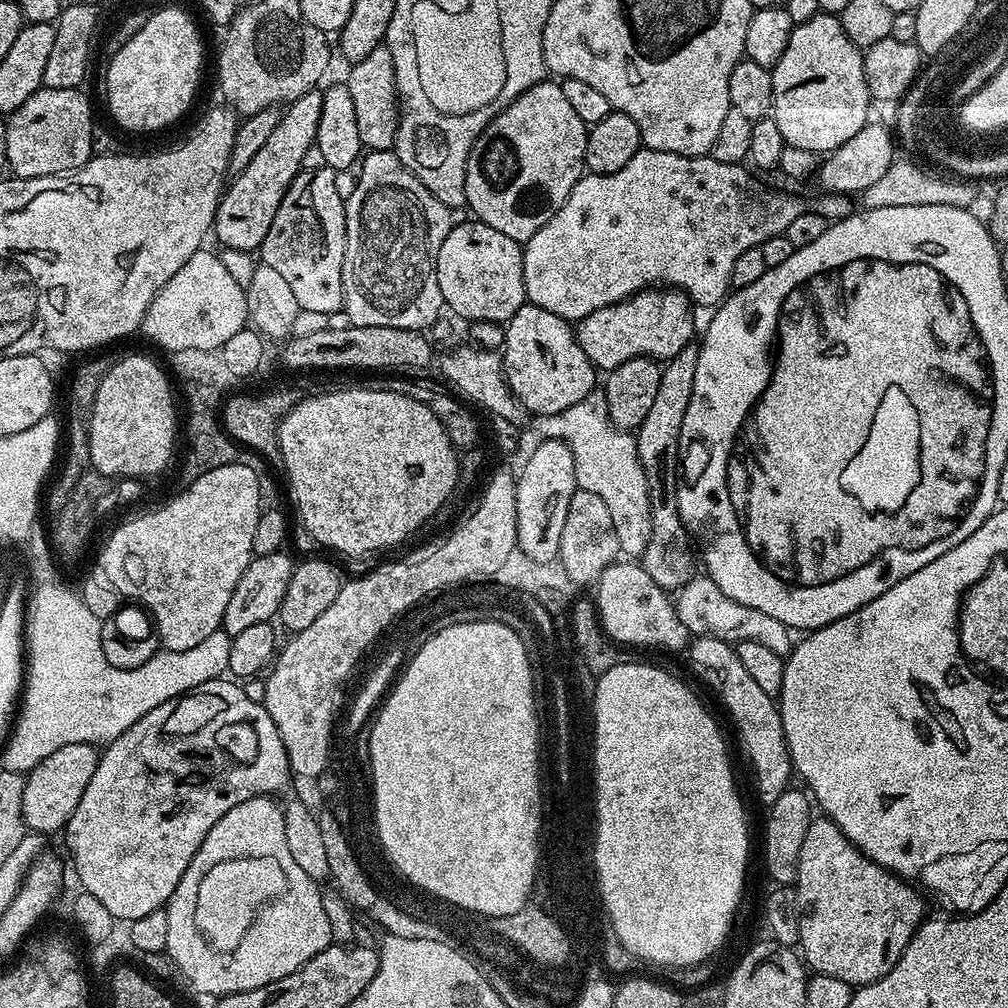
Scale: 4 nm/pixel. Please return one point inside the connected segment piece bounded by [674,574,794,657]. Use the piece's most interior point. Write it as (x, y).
(703, 608)

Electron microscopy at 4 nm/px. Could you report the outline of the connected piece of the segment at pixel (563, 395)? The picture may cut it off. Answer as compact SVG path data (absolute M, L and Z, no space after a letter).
M525 302L513 314L504 329L504 347L502 349L504 362L504 377L525 413L537 416L559 416L562 410L574 406L574 402L582 402L586 394L590 394L597 387L596 376L598 369L592 365L590 358L578 346L576 333L569 321L558 318L558 314L550 314L550 310L542 310L542 306L534 306Z

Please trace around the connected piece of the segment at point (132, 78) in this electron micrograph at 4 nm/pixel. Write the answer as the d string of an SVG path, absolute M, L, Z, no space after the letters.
M164 8L145 19L142 30L116 52L111 53L104 88L108 91L108 112L128 132L156 132L168 128L196 96L204 44L196 24L180 8Z

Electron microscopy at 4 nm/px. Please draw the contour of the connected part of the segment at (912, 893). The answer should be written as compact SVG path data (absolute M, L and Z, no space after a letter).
M827 818L813 819L806 830L794 887L796 907L800 910L798 948L805 965L813 973L830 974L830 978L842 978L842 982L853 986L873 984L890 971L926 919L921 889L862 855L848 841L846 834L842 834L842 830Z

